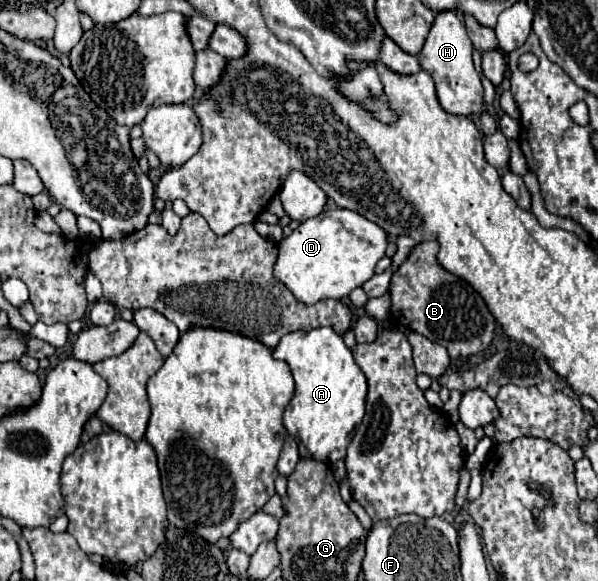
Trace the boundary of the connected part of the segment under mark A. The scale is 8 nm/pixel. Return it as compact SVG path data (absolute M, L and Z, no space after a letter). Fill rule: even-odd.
M318 327L284 335L278 347L272 349L272 357L286 361L296 381L296 393L284 411L284 427L296 439L300 455L326 463L344 459L350 439L364 417L368 395L366 377L356 365L352 349L332 327Z

